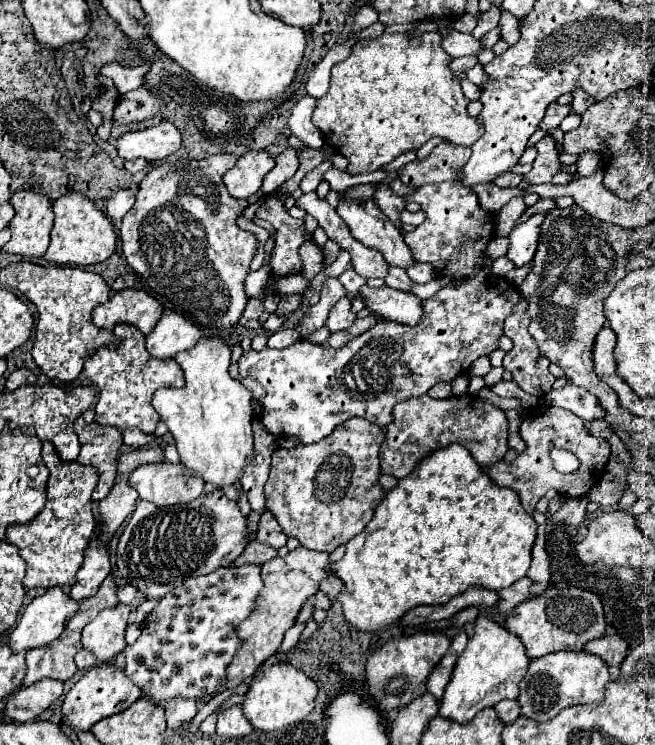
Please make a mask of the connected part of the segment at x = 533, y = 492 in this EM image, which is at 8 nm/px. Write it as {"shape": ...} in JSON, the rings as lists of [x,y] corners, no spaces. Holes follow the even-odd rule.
{"shape":[[[550,405],[532,407],[526,411],[518,433],[520,433],[522,441],[526,443],[526,449],[512,463],[508,463],[508,473],[502,473],[502,461],[482,467],[482,471],[490,479],[494,479],[500,487],[512,487],[520,495],[520,501],[522,501],[522,507],[526,513],[532,513],[536,509],[536,503],[540,501],[540,497],[544,497],[546,491],[550,491],[550,489],[558,491],[564,497],[584,497],[602,479],[606,463],[610,459],[610,445],[602,437],[592,437],[586,431],[584,421],[580,417],[572,415],[570,411],[564,411],[560,407],[550,407]],[[554,447],[572,451],[580,459],[580,469],[576,473],[568,473],[568,475],[558,473],[550,461],[550,451]]]}

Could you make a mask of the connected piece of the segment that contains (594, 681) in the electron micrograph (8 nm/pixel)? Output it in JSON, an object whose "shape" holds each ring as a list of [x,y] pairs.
{"shape":[[[564,651],[550,653],[530,661],[524,679],[520,681],[518,703],[522,707],[522,715],[534,721],[548,721],[558,715],[564,707],[600,703],[604,699],[604,687],[610,681],[608,665],[586,651]]]}

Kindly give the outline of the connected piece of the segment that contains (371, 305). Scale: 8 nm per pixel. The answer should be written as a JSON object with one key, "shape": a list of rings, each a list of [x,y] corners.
{"shape":[[[364,285],[358,295],[364,299],[366,309],[370,309],[374,315],[382,315],[384,319],[416,325],[422,317],[420,299],[406,291],[396,291],[390,287],[368,287]]]}

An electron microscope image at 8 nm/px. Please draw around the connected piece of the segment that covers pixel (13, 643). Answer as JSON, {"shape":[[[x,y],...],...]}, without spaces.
{"shape":[[[60,587],[48,589],[22,613],[16,629],[8,639],[10,649],[24,651],[52,643],[64,631],[68,619],[72,619],[78,607],[80,603],[70,599]]]}

